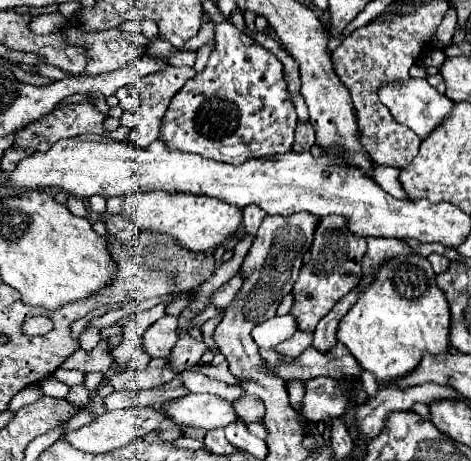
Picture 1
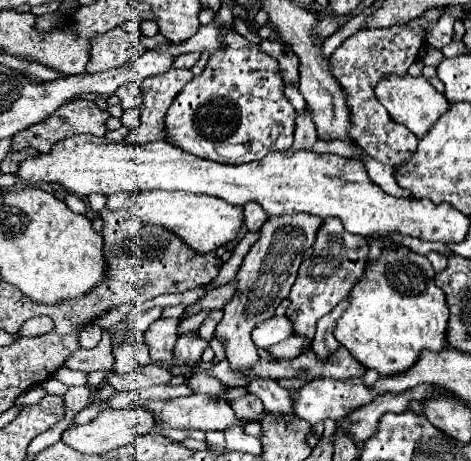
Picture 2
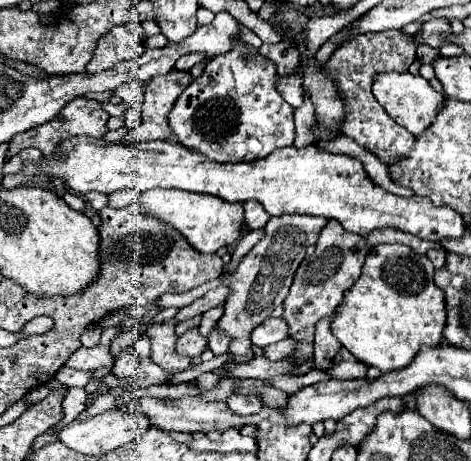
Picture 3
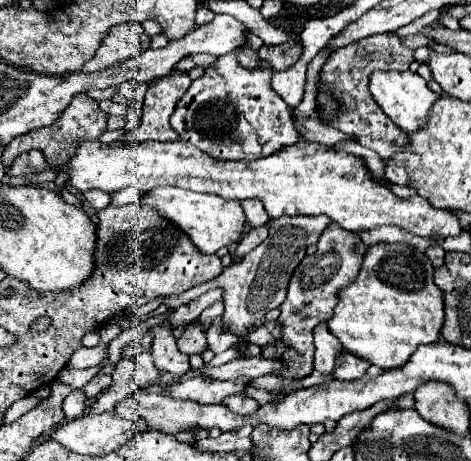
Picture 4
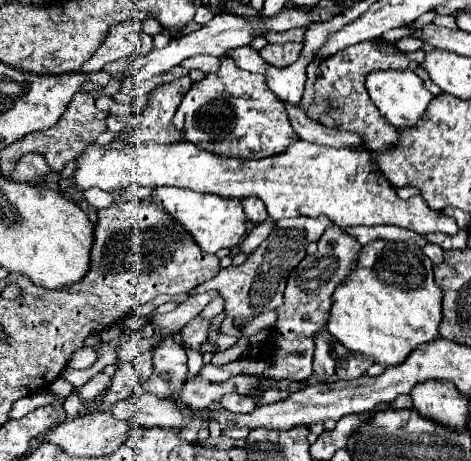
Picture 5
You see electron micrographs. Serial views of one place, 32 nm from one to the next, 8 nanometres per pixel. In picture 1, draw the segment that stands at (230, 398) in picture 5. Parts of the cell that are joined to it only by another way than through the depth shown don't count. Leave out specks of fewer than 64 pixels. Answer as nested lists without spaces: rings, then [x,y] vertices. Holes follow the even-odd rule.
[[[242,396],[240,400],[234,402],[234,408],[236,408],[236,414],[240,418],[244,418],[246,422],[264,422],[264,416],[266,416],[266,408],[264,408],[264,402],[258,398],[258,396]]]

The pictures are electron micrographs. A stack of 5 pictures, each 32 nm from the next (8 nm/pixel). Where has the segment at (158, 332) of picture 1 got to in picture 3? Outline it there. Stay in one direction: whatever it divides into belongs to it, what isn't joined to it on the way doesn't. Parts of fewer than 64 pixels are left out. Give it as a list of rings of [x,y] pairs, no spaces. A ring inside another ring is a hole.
[[[166,320],[166,322],[156,322],[150,324],[146,330],[146,336],[150,338],[152,350],[150,358],[158,366],[162,366],[168,374],[176,374],[184,368],[190,366],[190,360],[184,360],[182,356],[176,356],[176,320]]]

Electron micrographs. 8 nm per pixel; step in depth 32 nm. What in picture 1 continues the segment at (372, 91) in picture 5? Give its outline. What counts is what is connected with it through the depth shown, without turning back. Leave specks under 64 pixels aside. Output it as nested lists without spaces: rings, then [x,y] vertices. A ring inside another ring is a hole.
[[[416,78],[408,80],[408,84],[384,84],[378,90],[378,94],[380,94],[382,104],[390,108],[392,116],[400,124],[404,124],[410,130],[414,130],[420,138],[426,138],[428,132],[434,132],[446,120],[446,116],[450,116],[450,112],[454,108],[454,100],[450,100],[444,94],[440,94],[426,80],[416,80]]]

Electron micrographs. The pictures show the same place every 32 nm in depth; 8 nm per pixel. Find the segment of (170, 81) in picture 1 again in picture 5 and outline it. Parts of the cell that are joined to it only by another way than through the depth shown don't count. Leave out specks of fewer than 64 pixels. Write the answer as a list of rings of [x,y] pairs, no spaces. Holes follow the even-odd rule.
[[[190,76],[176,78],[172,82],[158,84],[148,94],[148,104],[142,112],[140,126],[126,136],[130,144],[146,144],[146,142],[178,142],[182,140],[180,132],[172,128],[172,116],[188,88],[192,86]]]

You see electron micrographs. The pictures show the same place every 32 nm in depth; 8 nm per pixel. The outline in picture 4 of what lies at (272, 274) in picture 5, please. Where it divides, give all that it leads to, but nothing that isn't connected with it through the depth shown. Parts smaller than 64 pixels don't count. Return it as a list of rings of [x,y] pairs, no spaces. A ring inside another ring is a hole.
[[[282,216],[272,218],[268,222],[268,236],[262,244],[258,244],[250,254],[242,258],[242,262],[232,264],[222,270],[222,274],[216,280],[210,280],[208,284],[198,284],[196,288],[190,288],[188,292],[182,292],[180,296],[164,296],[166,306],[180,308],[188,304],[190,300],[202,296],[210,288],[224,288],[224,316],[222,326],[238,338],[238,342],[232,346],[238,352],[238,358],[248,356],[248,332],[254,324],[258,324],[270,310],[278,308],[286,300],[290,278],[296,270],[296,266],[306,256],[306,248],[310,244],[316,244],[322,230],[330,224],[328,216]]]

